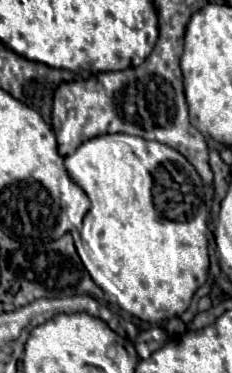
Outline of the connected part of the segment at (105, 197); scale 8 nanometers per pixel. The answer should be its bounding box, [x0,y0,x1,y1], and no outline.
[66,134,210,322]

